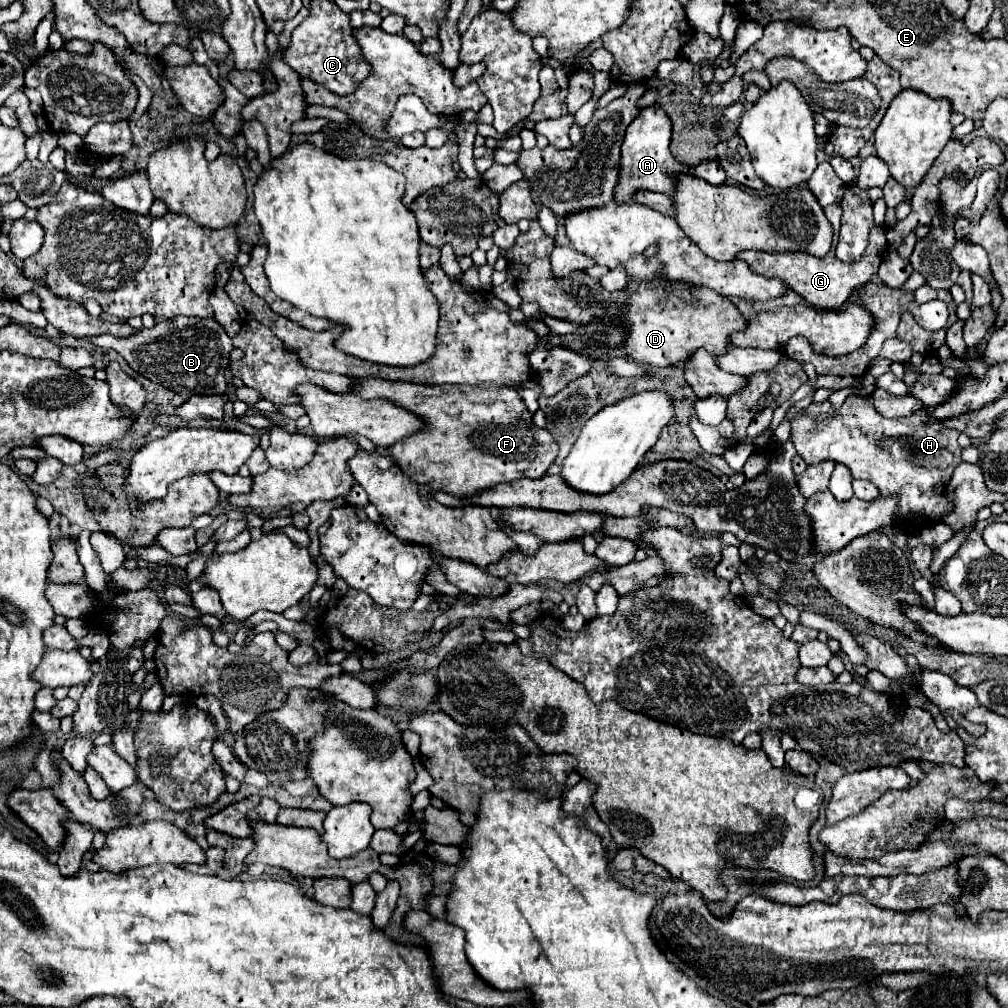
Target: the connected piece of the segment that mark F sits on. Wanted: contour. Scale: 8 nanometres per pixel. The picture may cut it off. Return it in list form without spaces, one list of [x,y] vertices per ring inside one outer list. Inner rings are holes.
[[[356,380],[358,394],[364,398],[388,398],[404,408],[410,408],[416,412],[426,426],[400,442],[396,442],[390,452],[394,456],[394,462],[402,468],[406,476],[416,480],[418,484],[428,484],[434,490],[444,490],[452,496],[470,496],[494,488],[496,484],[508,484],[512,480],[530,478],[538,480],[546,474],[550,464],[558,456],[558,442],[552,440],[550,432],[544,428],[538,428],[530,424],[530,412],[524,406],[524,400],[518,396],[514,388],[508,386],[424,386],[424,384],[412,384],[412,382],[390,382],[390,380]]]

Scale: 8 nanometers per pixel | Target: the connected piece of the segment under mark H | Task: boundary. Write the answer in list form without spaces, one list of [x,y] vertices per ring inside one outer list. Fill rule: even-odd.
[[[848,396],[842,408],[838,410],[832,410],[828,400],[822,404],[810,404],[804,412],[798,412],[792,418],[792,442],[798,454],[804,458],[804,462],[806,464],[818,464],[824,460],[842,462],[850,468],[854,478],[872,482],[880,490],[880,496],[898,496],[894,520],[898,524],[902,522],[908,534],[912,532],[916,534],[926,524],[926,520],[930,524],[936,524],[952,512],[952,502],[946,498],[946,494],[936,492],[936,484],[948,482],[956,464],[960,464],[960,444],[956,442],[956,438],[958,438],[956,430],[946,430],[938,420],[928,420],[926,408],[920,408],[904,418],[886,418],[874,408],[870,396]]]

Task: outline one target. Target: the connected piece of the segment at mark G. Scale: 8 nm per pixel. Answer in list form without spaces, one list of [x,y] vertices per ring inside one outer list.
[[[874,224],[869,234],[869,244],[866,248],[866,254],[852,264],[844,264],[834,256],[834,248],[824,256],[824,258],[814,258],[808,254],[768,254],[768,252],[756,252],[756,250],[746,250],[740,252],[736,258],[748,262],[748,266],[766,278],[780,278],[784,280],[790,290],[800,294],[808,304],[824,310],[838,310],[850,296],[852,290],[868,284],[872,276],[878,272],[878,266],[882,262],[882,254],[888,248],[886,240],[886,228]]]

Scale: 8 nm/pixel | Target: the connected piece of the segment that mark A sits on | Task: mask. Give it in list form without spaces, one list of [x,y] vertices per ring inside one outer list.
[[[654,106],[640,110],[640,116],[636,116],[636,120],[628,126],[624,142],[622,142],[620,180],[618,180],[616,190],[614,190],[614,202],[618,202],[618,204],[634,202],[636,192],[640,192],[642,186],[650,186],[652,192],[676,194],[676,178],[682,174],[702,178],[714,186],[720,186],[726,182],[726,172],[722,170],[722,166],[716,160],[700,162],[694,168],[688,168],[684,164],[680,164],[678,160],[674,160],[674,156],[670,154],[670,148],[668,148],[670,146],[670,134],[672,134],[672,124],[670,124],[668,116],[664,114],[664,110],[654,108]]]

